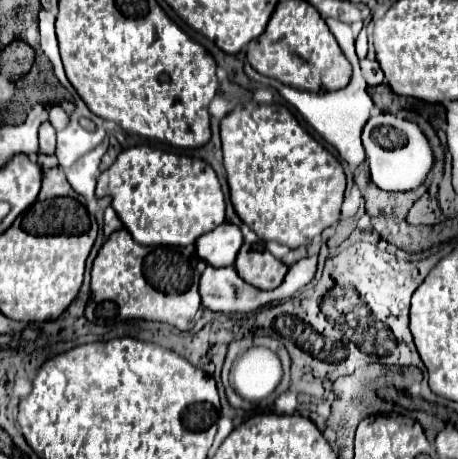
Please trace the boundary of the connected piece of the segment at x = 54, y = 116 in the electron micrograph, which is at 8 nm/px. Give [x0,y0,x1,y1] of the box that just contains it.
[49,105,69,131]

